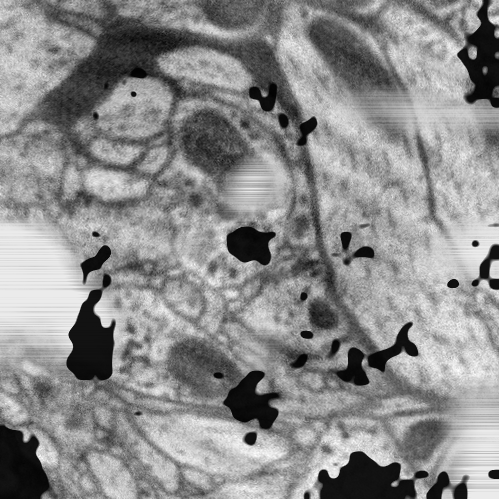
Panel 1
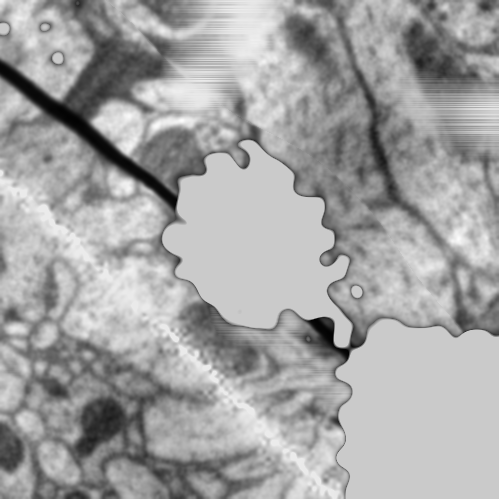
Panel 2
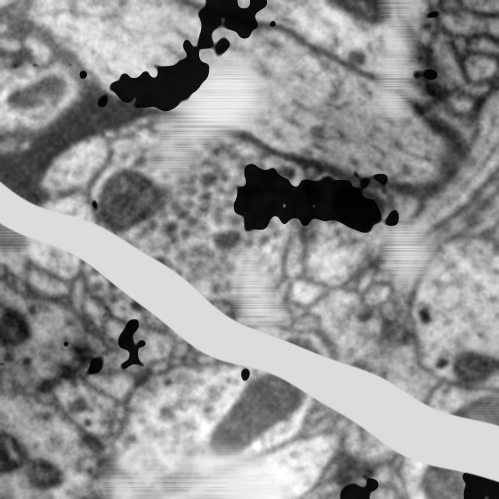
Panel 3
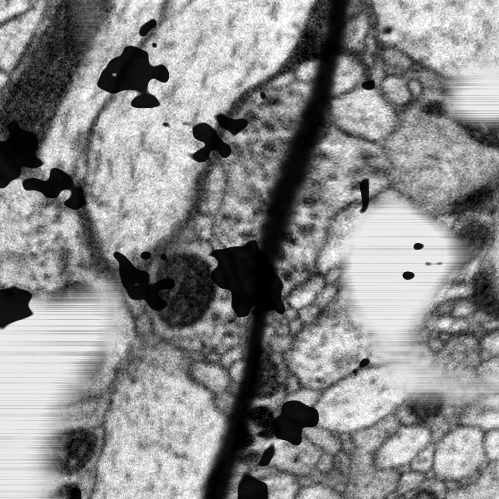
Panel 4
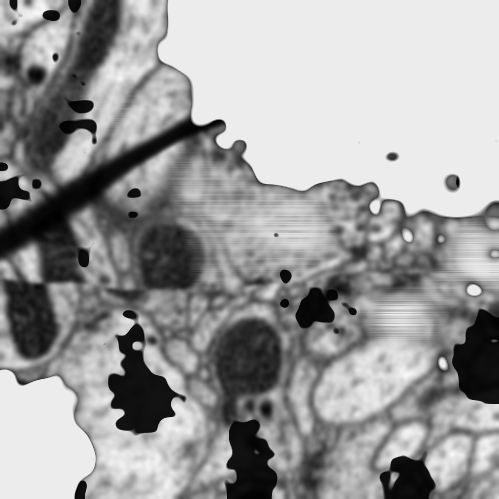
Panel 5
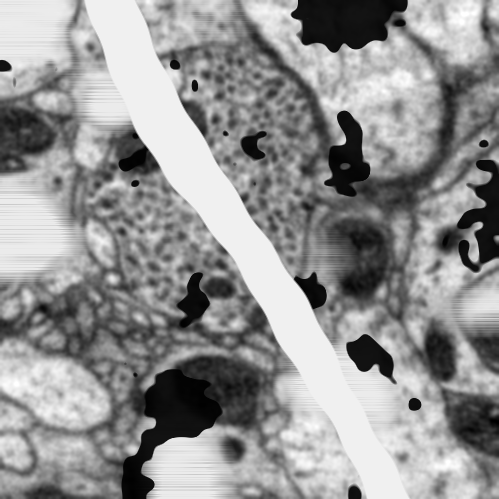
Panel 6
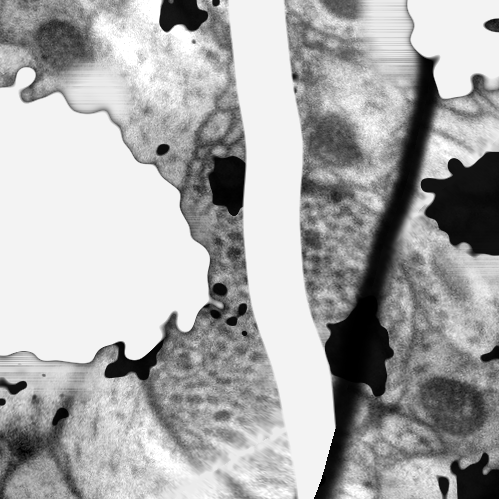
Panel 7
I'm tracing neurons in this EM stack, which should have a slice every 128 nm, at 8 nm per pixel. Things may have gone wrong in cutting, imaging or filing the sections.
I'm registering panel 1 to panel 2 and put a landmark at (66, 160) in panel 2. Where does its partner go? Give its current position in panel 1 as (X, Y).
(51, 168)

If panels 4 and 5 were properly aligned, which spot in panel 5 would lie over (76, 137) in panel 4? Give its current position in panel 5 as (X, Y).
(90, 162)

